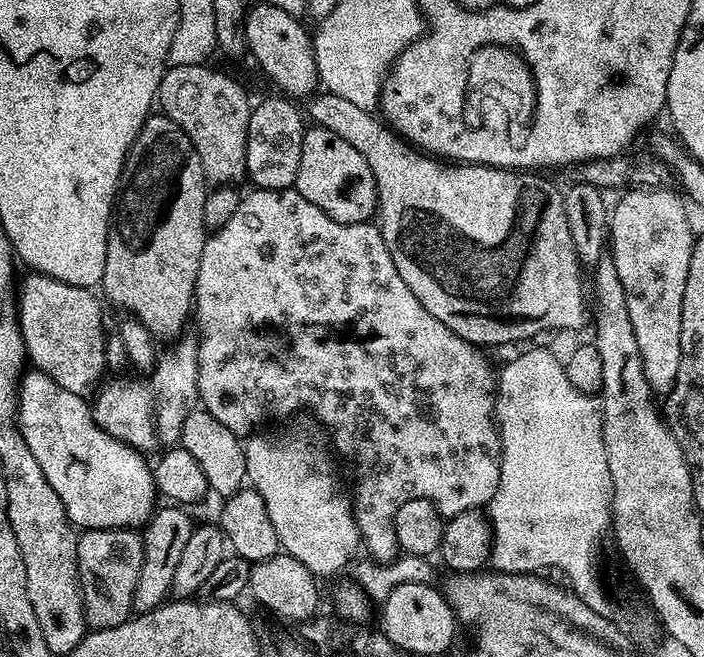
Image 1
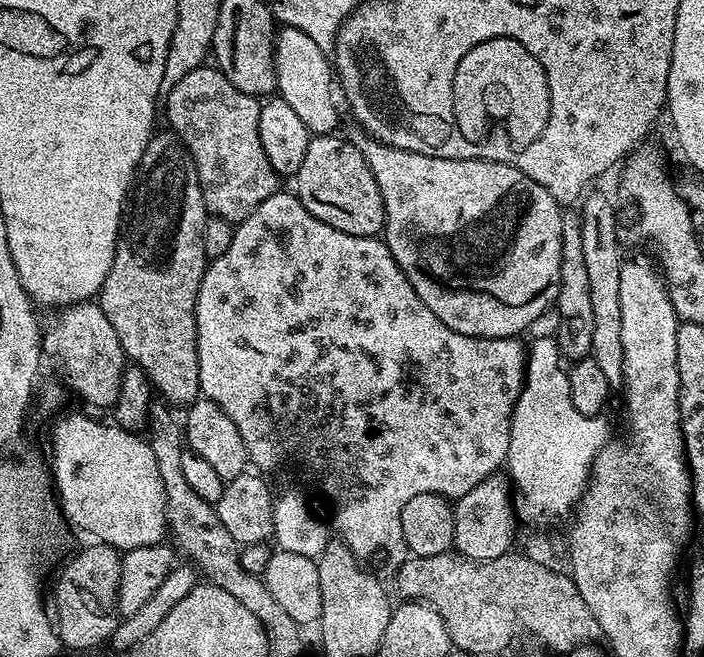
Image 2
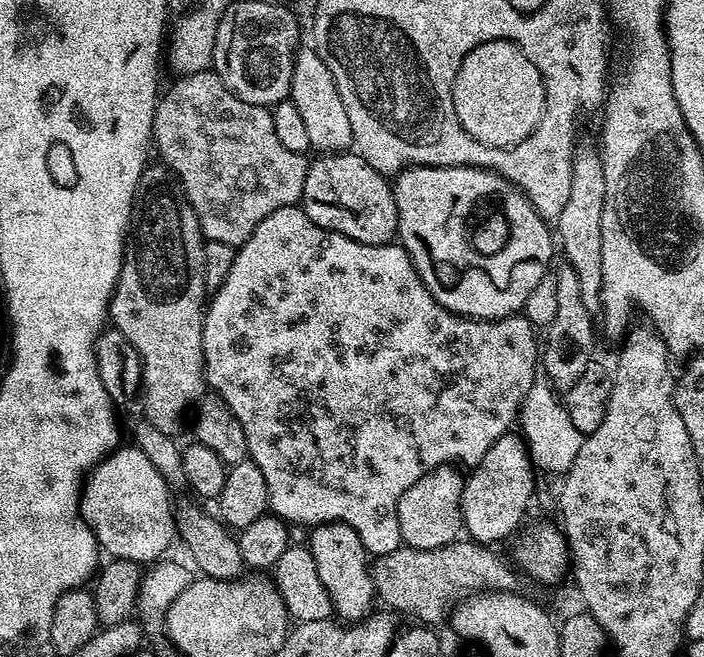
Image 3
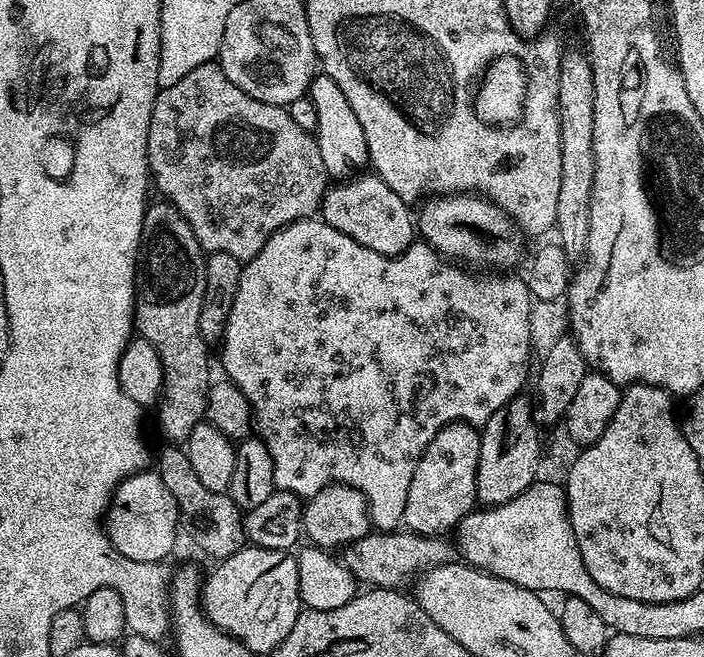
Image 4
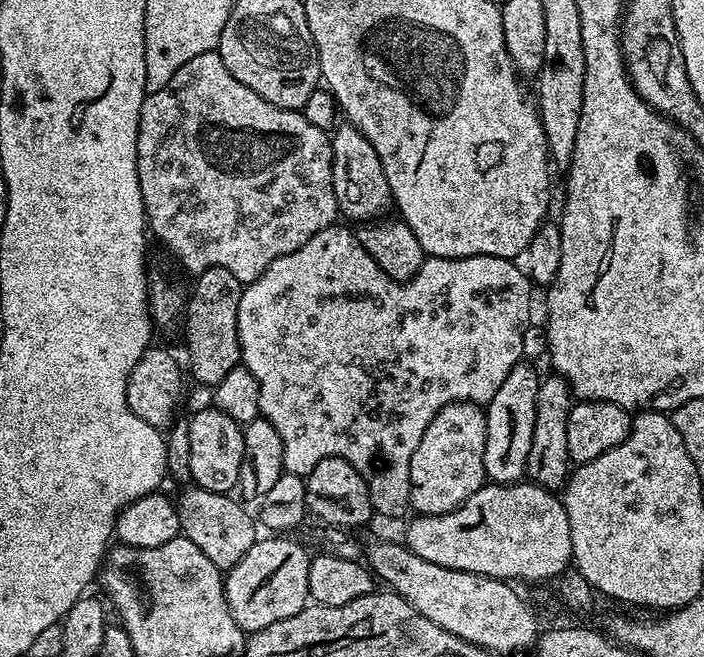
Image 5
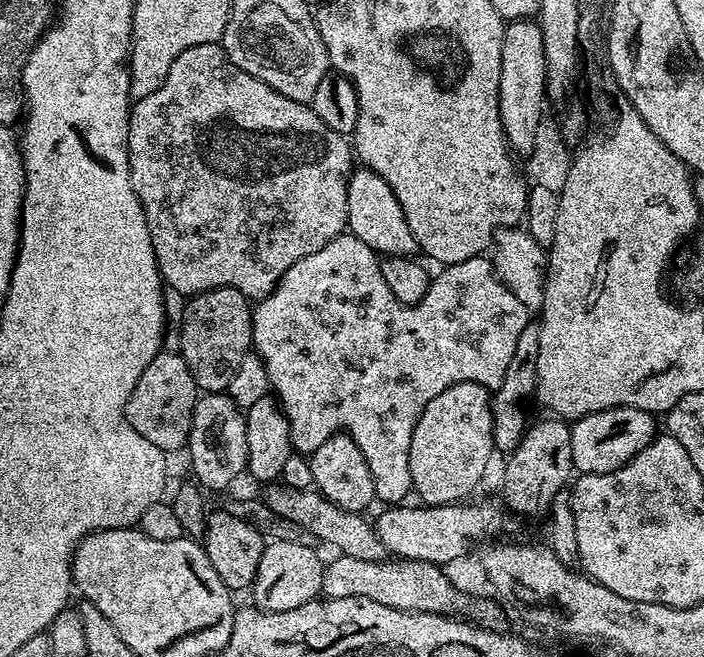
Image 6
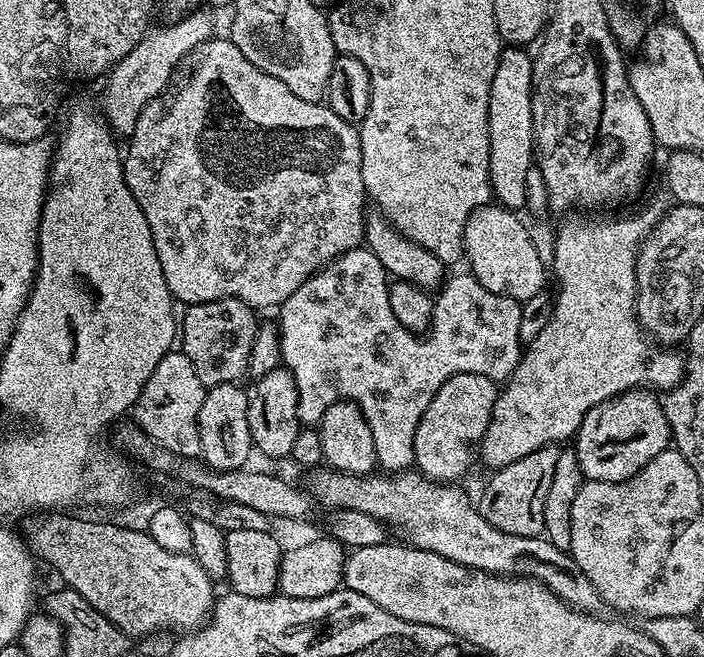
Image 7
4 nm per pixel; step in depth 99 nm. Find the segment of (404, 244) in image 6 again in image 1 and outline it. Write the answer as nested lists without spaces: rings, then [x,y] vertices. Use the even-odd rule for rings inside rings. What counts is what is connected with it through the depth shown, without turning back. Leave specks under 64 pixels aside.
[[[266,2],[253,3],[249,7],[242,25],[247,51],[252,52],[260,68],[281,88],[288,98],[296,96],[311,97],[318,88],[316,63],[312,53],[312,36],[299,24],[297,17],[286,10],[278,10],[278,6],[270,6]]]

